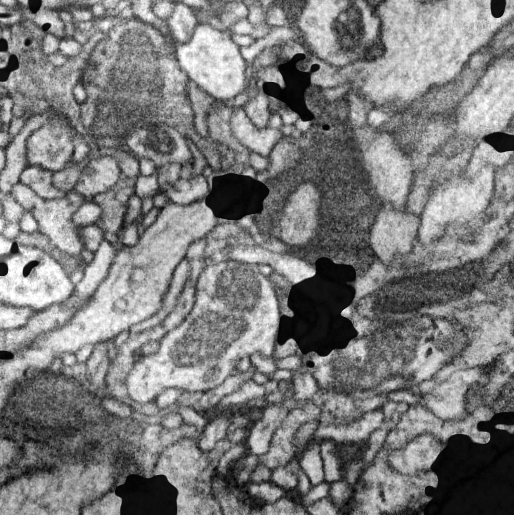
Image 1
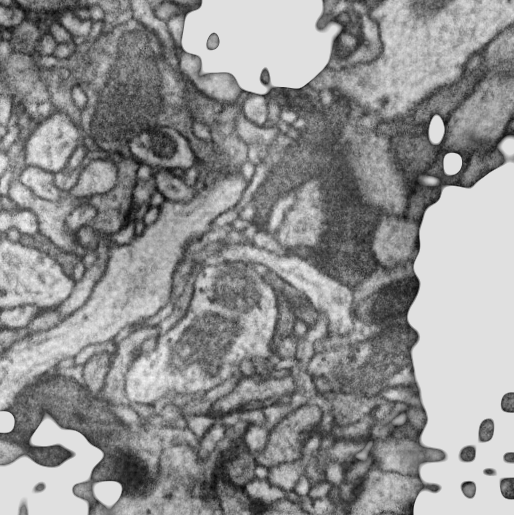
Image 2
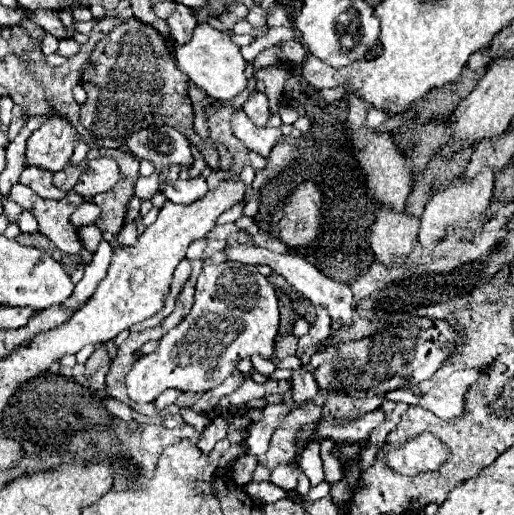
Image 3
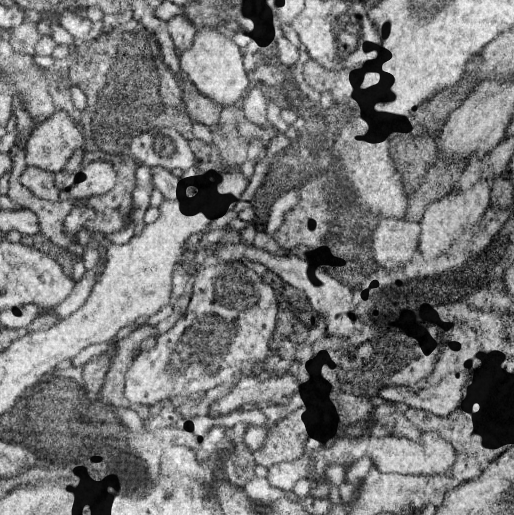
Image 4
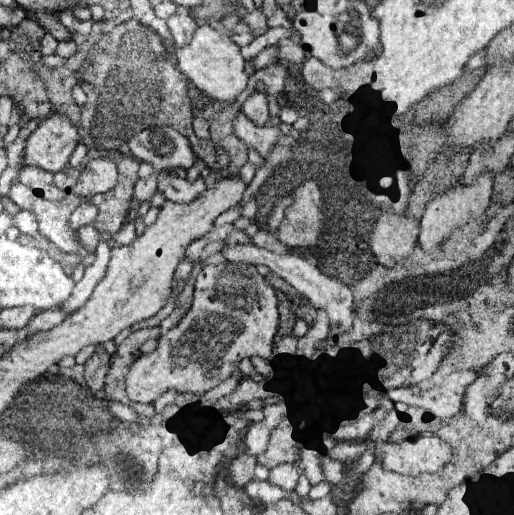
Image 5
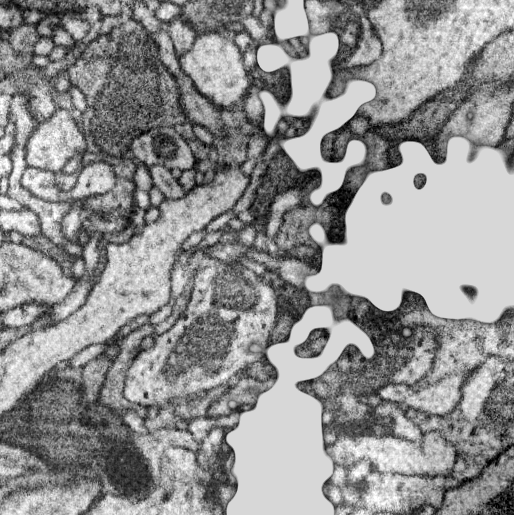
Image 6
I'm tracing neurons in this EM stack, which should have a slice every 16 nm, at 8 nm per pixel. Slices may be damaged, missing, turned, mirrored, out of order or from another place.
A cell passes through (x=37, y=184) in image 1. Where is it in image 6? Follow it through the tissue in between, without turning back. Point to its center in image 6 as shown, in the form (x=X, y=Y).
(x=42, y=184)

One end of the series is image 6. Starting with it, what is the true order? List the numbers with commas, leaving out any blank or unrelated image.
6, 4, 2, 5, 3, 1

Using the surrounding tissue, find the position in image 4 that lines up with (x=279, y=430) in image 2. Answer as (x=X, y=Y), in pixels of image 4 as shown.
(x=279, y=430)

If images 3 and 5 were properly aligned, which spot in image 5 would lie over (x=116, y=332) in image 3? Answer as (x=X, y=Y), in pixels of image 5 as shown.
(x=116, y=332)

